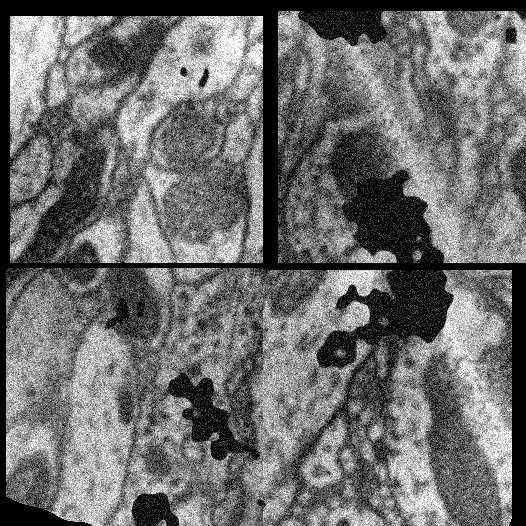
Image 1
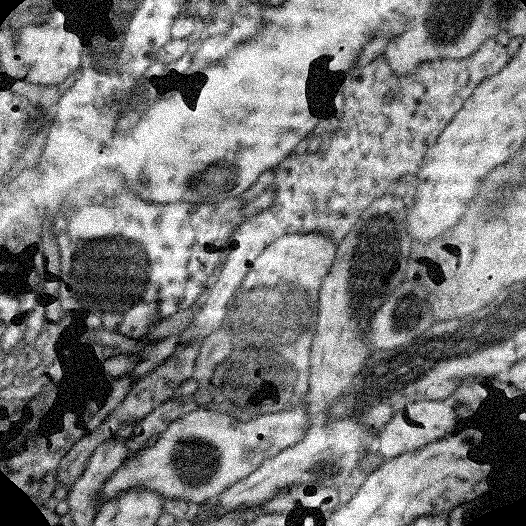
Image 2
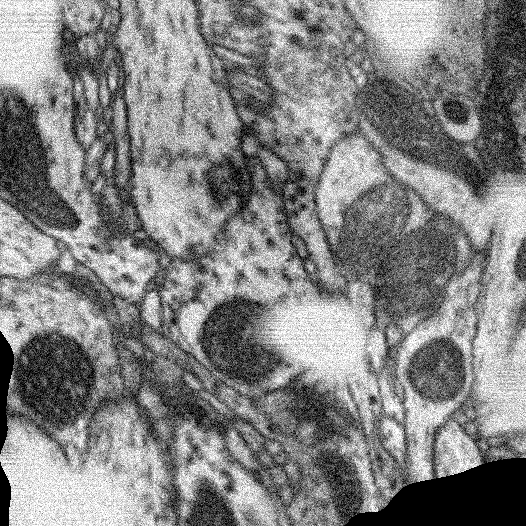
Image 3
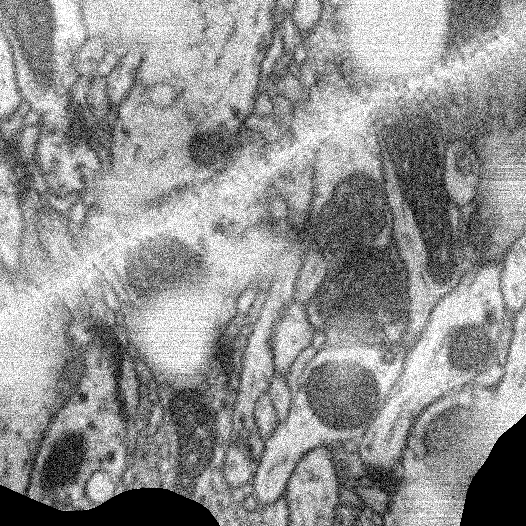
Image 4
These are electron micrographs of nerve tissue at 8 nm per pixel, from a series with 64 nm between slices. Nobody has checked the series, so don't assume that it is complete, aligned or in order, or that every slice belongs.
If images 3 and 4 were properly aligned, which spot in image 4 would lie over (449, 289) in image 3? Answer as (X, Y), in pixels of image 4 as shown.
(385, 332)

